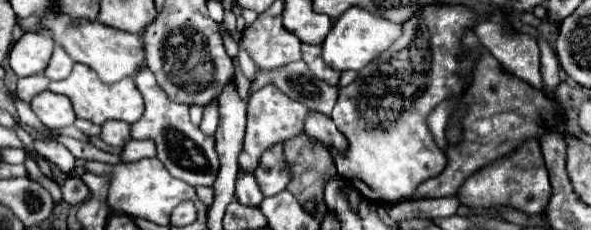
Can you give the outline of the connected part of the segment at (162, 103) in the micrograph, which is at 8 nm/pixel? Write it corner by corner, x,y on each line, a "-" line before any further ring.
142,68
142,74
136,74
134,82
144,98
146,112
142,114
138,122
132,124
132,138
136,140
154,138
156,148
158,148
158,158
160,162
164,162
166,170
174,178
180,178
190,186
212,186
220,170
220,162
216,154
216,140
212,136
206,136
198,126
190,122
188,104
170,100
166,92
158,86
154,74
150,74
148,68

